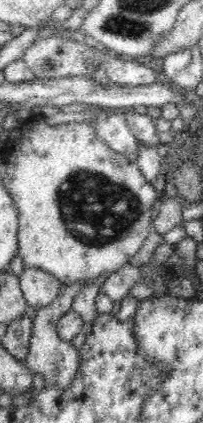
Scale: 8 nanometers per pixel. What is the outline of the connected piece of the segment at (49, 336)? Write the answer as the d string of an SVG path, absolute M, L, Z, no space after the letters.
M80 279L71 284L64 284L59 297L47 306L37 307L37 313L32 323L29 346L29 370L32 374L39 374L45 378L46 384L53 386L55 390L68 389L78 375L81 364L79 348L73 346L70 341L65 341L57 332L57 321L63 314L72 309L74 295L91 283L82 283Z

